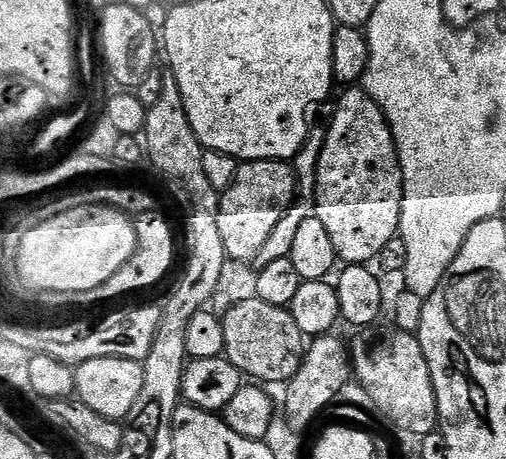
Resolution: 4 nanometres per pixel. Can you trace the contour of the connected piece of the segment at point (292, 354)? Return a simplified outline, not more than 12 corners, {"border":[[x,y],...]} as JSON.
{"border":[[258,297],[222,315],[225,356],[255,382],[289,384],[307,340]]}

